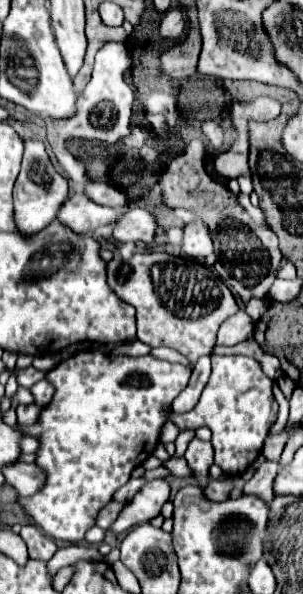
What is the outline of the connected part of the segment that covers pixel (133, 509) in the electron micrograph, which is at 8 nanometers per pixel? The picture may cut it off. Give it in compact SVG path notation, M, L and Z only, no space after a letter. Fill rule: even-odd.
M157 478L147 482L139 494L131 502L125 504L125 508L119 512L119 518L111 524L113 534L123 534L125 530L145 524L151 518L155 518L161 512L161 506L169 500L171 484L165 478Z

